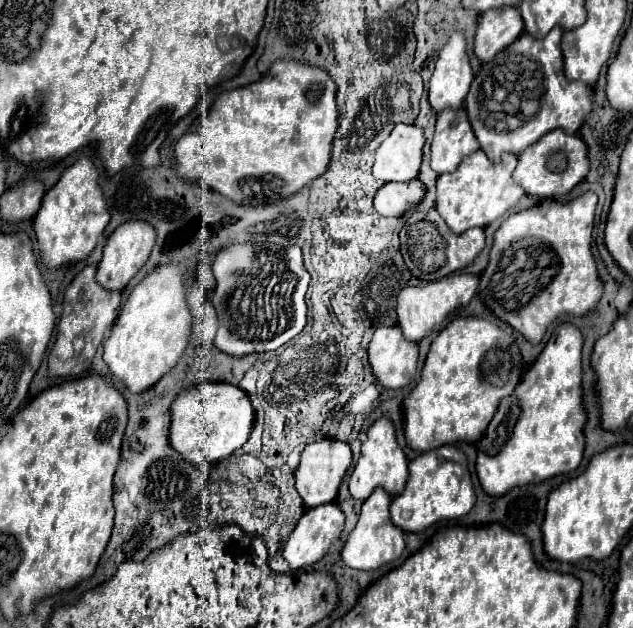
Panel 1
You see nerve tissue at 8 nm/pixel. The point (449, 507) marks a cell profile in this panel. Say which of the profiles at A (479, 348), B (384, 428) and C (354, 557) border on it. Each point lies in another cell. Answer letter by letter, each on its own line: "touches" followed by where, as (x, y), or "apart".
A: touches (437, 447)
B: touches (405, 482)
C: touches (391, 518)

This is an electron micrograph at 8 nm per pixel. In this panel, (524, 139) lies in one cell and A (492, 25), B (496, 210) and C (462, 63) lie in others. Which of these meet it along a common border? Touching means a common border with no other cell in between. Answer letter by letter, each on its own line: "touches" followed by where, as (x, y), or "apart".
A: touches (502, 49)
B: touches (500, 157)
C: touches (469, 90)

